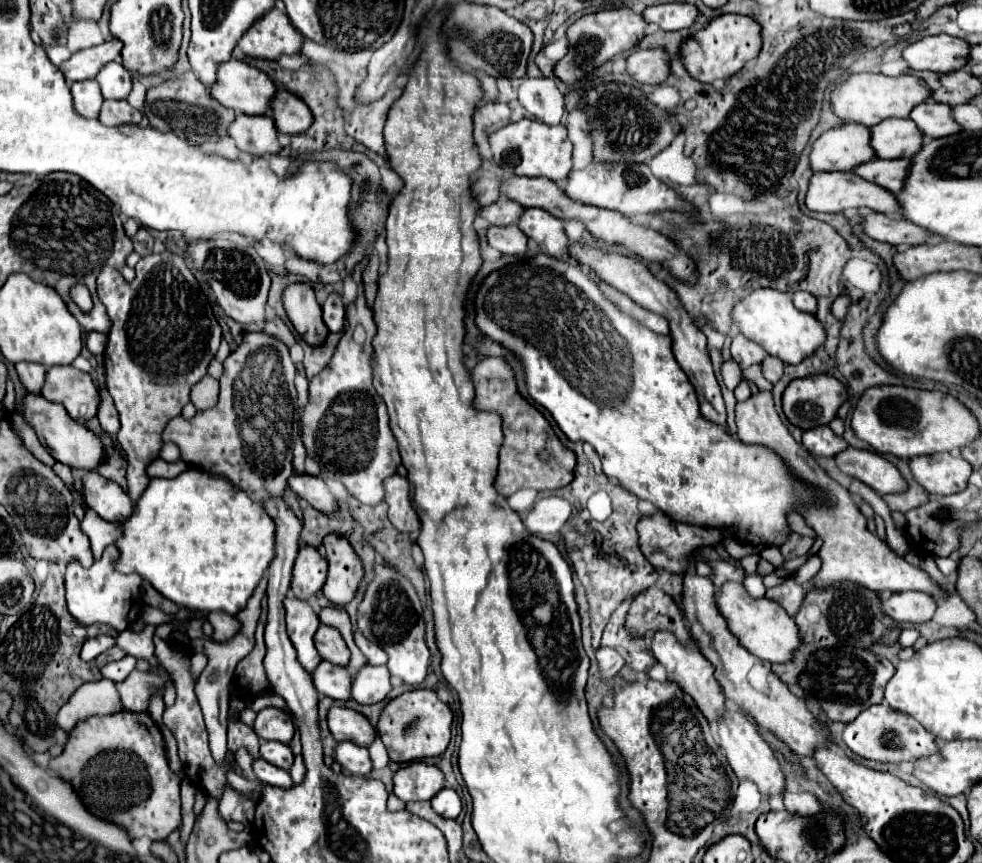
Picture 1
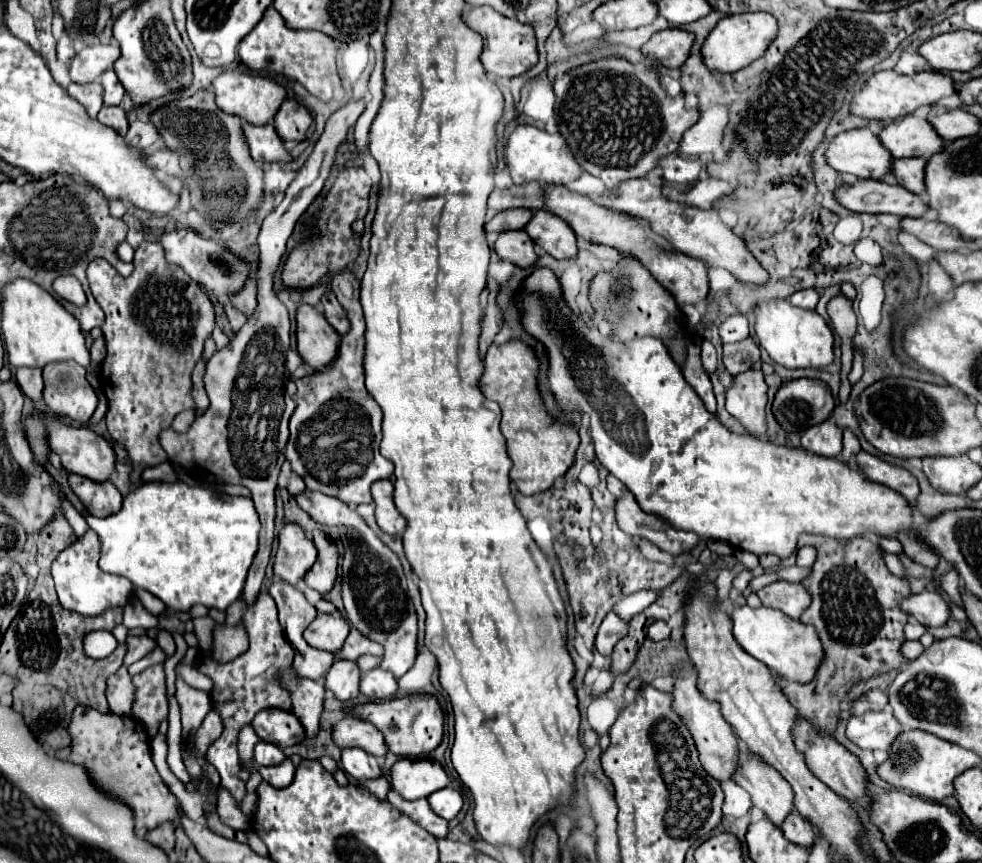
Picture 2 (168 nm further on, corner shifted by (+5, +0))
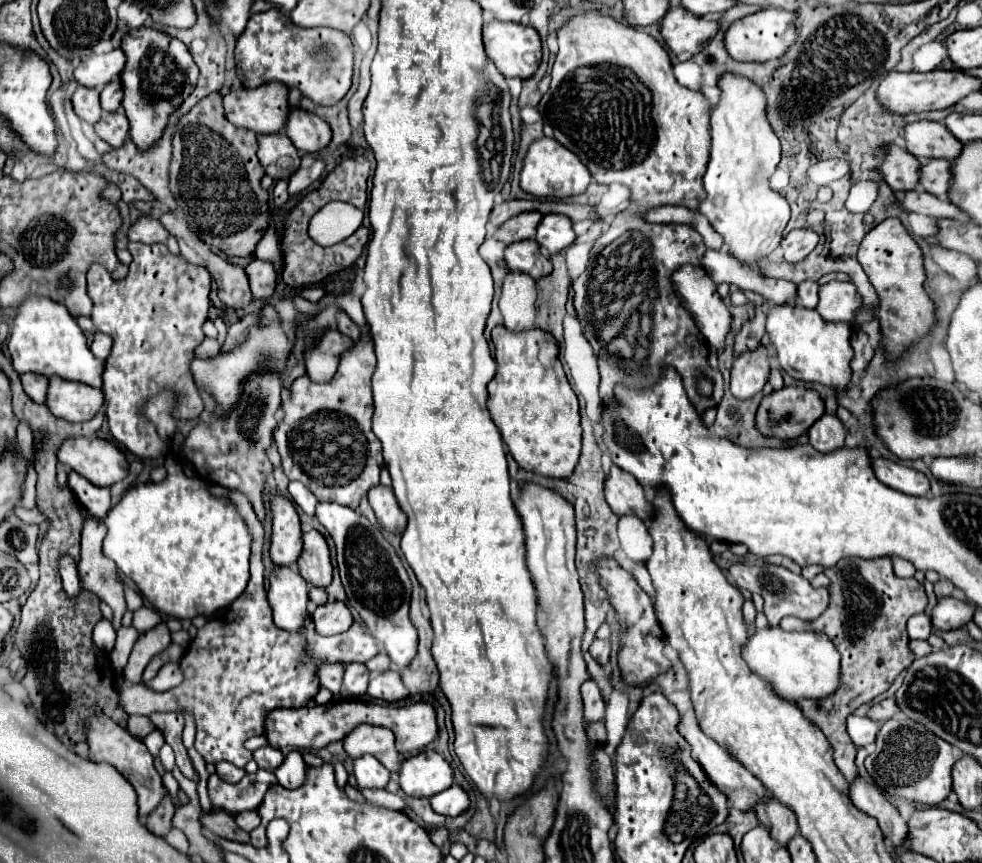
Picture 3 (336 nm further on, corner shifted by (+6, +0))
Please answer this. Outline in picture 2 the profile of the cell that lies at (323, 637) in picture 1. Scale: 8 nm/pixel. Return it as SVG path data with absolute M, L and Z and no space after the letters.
M339 612L319 614L305 630L305 640L313 648L337 654L343 648L347 634L349 634L349 624Z

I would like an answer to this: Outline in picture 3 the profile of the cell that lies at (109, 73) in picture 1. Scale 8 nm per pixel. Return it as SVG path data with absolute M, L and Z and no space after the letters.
M112 78L112 82L102 90L100 102L102 102L102 108L108 110L108 112L116 112L120 108L120 104L122 104L122 84L120 84L120 78Z

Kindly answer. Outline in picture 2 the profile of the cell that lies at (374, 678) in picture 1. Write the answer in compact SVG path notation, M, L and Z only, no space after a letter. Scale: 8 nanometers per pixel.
M375 668L361 676L359 692L369 700L389 700L397 692L397 680L391 672Z

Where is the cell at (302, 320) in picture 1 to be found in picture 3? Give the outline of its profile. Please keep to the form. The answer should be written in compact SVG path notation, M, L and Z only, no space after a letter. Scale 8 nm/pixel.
M326 330L322 340L304 354L308 376L314 382L330 382L338 370L340 356L352 346L352 338L346 338L338 330Z

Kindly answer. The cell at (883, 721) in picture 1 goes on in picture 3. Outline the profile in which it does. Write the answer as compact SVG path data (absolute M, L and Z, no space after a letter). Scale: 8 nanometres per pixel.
M850 714L846 718L846 726L848 726L848 734L850 734L850 738L852 738L856 748L872 744L876 734L878 734L878 724L874 720L860 718L856 714Z

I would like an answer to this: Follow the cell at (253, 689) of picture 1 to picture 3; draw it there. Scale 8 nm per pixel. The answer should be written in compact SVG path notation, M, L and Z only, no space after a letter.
M230 492L230 500L248 524L252 536L250 582L246 590L232 602L224 618L216 618L198 630L198 636L190 642L182 658L182 684L166 692L152 692L144 684L124 682L120 702L128 714L142 716L150 716L152 712L190 712L198 730L194 748L200 756L210 764L228 760L234 766L244 768L252 760L252 752L244 748L244 742L250 736L264 734L266 714L276 708L304 706L314 694L318 694L320 682L314 674L314 662L368 662L378 650L374 638L358 622L354 622L344 634L336 636L320 636L314 628L312 616L298 632L280 630L272 622L262 574L262 524L244 494Z

